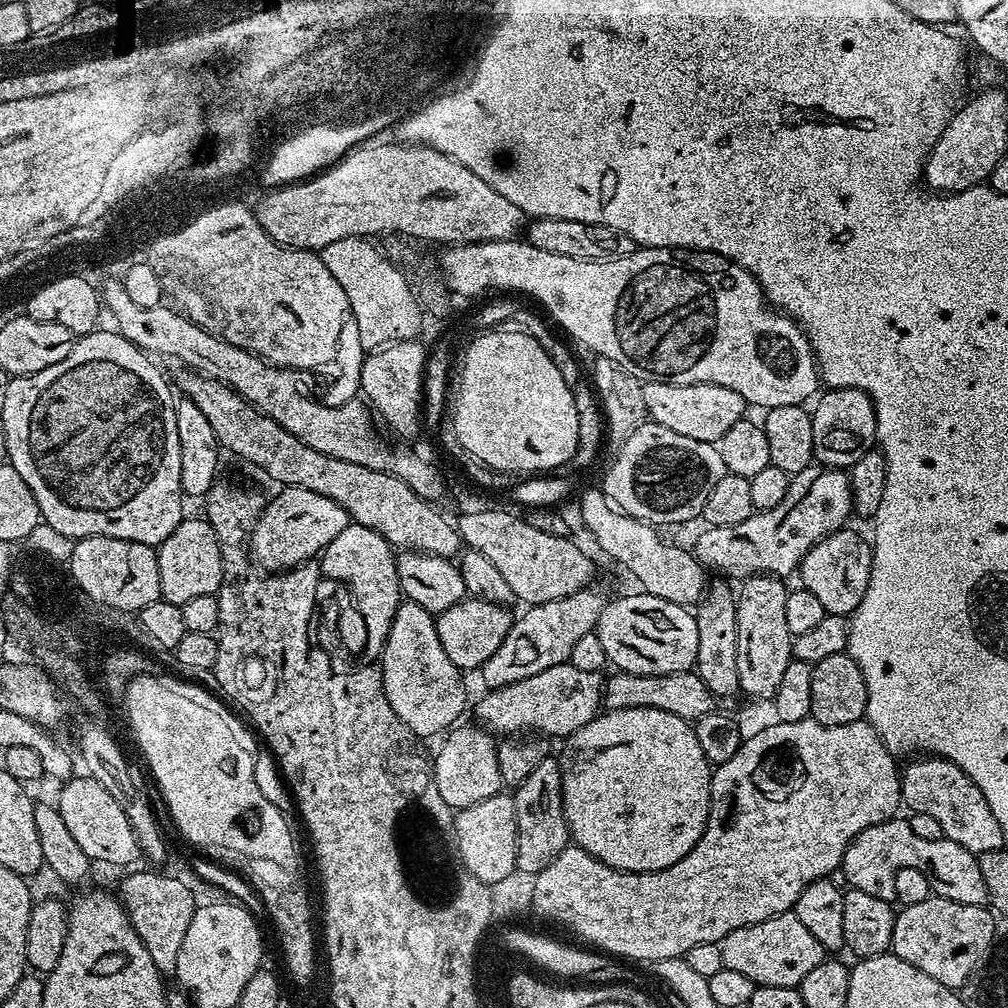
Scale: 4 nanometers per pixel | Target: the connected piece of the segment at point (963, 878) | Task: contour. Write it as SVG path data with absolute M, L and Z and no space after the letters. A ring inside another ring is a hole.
M893 818L872 824L848 844L840 867L849 887L863 890L876 898L893 901L894 878L898 870L913 868L926 874L933 893L950 902L983 905L988 899L982 870L978 870L977 853L958 846L953 840L930 842L910 830L907 819ZM901 819L901 820L900 820Z

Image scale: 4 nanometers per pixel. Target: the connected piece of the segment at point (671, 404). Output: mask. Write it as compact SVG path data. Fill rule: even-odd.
M647 381L643 385L642 395L645 399L647 419L653 424L666 426L666 430L674 430L677 434L686 434L686 438L698 438L698 442L716 444L723 435L739 420L745 419L746 405L742 394L734 390L726 390L726 386L713 384L667 384L666 382Z

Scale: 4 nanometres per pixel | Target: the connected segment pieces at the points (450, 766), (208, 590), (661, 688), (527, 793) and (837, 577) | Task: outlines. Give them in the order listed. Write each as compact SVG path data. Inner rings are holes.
M455 725L448 730L432 760L435 786L443 801L453 810L469 808L486 798L499 795L503 789L495 737L479 725L462 725Z
M207 519L181 520L180 525L158 545L156 557L160 575L160 595L171 604L185 604L198 594L215 596L224 582L224 563L220 553L220 543Z
M617 671L616 676L608 676L604 686L602 701L605 709L613 708L657 708L666 710L668 714L678 714L678 718L695 722L700 716L713 711L714 697L712 691L702 683L695 671L675 672L674 674L630 674Z
M549 758L530 770L530 778L514 789L516 802L516 870L528 874L546 870L564 848L569 847L568 823L562 806L560 761Z
M841 530L832 532L822 538L808 551L806 558L802 558L798 569L802 588L814 594L821 602L825 613L847 617L862 602L864 592L870 582L872 569L872 545L856 532Z

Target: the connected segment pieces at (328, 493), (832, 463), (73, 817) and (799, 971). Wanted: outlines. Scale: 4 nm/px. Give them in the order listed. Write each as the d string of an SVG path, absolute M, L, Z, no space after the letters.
M183 366L177 367L176 380L174 379L174 388L183 399L194 402L194 406L198 406L198 410L202 410L202 414L206 414L206 419L210 422L210 427L214 430L216 435L216 443L220 445L221 449L233 452L236 456L241 456L248 464L253 464L256 468L261 468L266 475L272 480L277 480L277 485L291 486L293 488L305 488L306 490L314 490L314 494L322 494L326 498L330 498L334 502L338 502L338 506L342 506L342 510L346 510L349 521L354 524L360 524L362 527L368 527L372 531L376 531L378 535L382 535L388 540L389 544L395 546L400 550L411 550L413 552L425 552L426 554L434 554L435 556L446 556L449 558L459 557L462 551L462 541L460 538L459 527L455 523L452 524L443 516L442 513L436 509L435 503L418 498L418 494L414 494L414 490L410 490L410 486L406 486L406 482L402 482L402 478L394 478L385 472L378 470L366 470L366 466L354 466L354 462L342 462L342 458L330 458L326 454L322 454L318 450L310 450L310 446L306 446L306 442L302 442L298 438L294 438L294 434L290 434L282 426L278 426L278 422L274 422L266 414L262 414L257 410L253 404L247 404L240 395L236 393L233 388L228 388L222 382L217 380L209 380L208 377L202 375L200 372L193 372L190 368Z
M834 388L825 393L824 397L821 395L815 401L816 409L813 407L810 412L812 459L817 465L826 468L848 470L875 443L876 415L872 400L865 392L857 388Z
M81 774L67 781L60 792L58 807L62 814L62 822L66 822L74 842L82 846L89 861L101 860L104 864L132 864L141 859L140 844L136 840L134 830L118 802L98 783L97 780Z
M795 911L783 912L777 916L766 918L762 922L754 922L750 926L742 926L719 943L722 950L722 962L730 970L738 970L738 974L746 974L757 986L786 986L799 988L802 978L814 970L826 959L826 949L798 922Z

